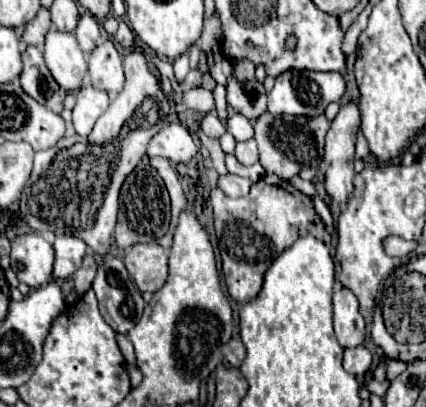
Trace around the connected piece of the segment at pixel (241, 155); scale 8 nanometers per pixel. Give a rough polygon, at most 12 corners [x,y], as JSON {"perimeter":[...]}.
{"perimeter":[[257,141],[237,143],[235,157],[243,165],[259,163]]}

